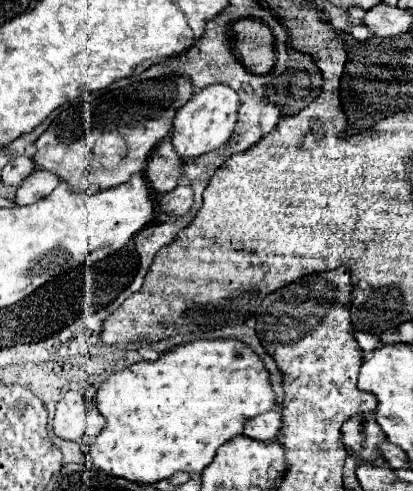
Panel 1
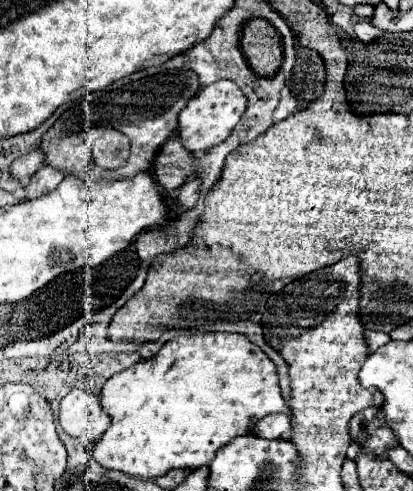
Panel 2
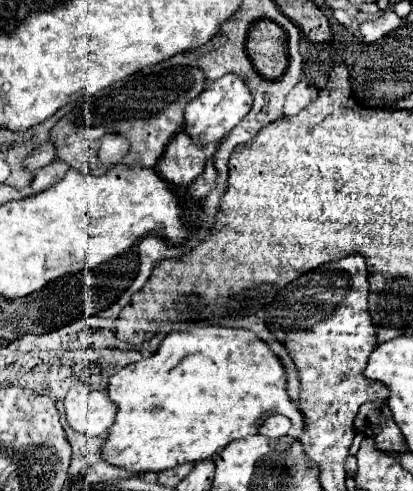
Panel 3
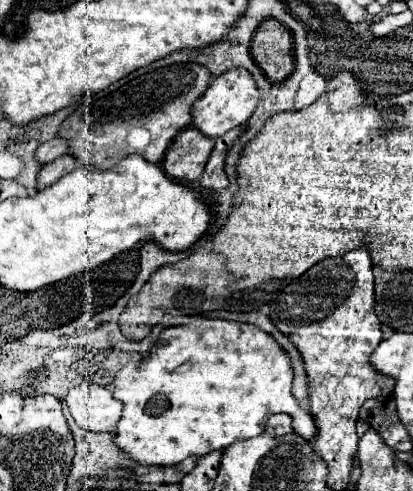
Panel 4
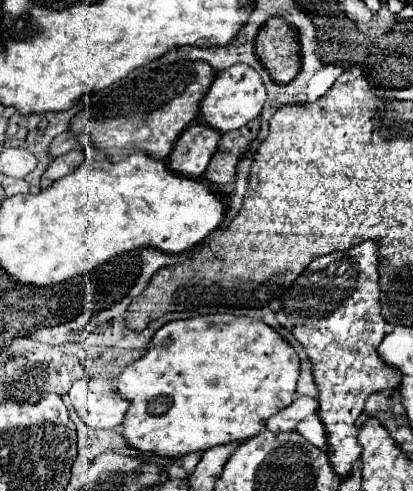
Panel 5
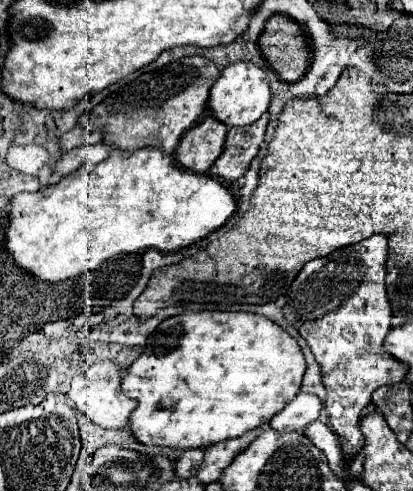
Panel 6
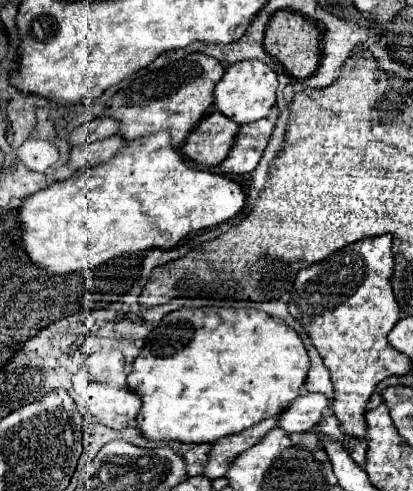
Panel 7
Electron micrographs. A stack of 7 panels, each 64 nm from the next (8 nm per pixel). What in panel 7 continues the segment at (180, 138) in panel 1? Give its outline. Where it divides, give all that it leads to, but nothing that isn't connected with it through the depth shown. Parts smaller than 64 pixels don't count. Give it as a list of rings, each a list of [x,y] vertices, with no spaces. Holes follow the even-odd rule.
[[[244,60],[226,68],[222,80],[214,88],[214,106],[220,114],[236,120],[236,124],[250,124],[264,118],[276,104],[276,72],[260,60]]]

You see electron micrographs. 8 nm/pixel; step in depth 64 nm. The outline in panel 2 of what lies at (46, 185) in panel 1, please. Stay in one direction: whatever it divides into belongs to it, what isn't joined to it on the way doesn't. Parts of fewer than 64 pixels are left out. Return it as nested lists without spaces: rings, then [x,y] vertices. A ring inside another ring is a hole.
[[[42,166],[32,178],[30,182],[26,184],[24,188],[24,198],[28,200],[34,200],[34,198],[40,198],[48,192],[52,192],[60,182],[64,180],[64,174],[52,166]]]

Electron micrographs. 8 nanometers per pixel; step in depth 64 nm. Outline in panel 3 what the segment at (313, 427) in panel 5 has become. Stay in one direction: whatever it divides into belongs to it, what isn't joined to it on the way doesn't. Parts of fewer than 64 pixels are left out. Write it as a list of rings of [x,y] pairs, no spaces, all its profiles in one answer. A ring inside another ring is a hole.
[[[196,324],[190,332],[168,334],[158,352],[148,360],[140,360],[118,370],[108,380],[108,398],[116,406],[116,422],[108,432],[100,452],[102,458],[118,468],[134,474],[162,472],[176,468],[186,462],[202,462],[214,456],[232,440],[256,434],[262,418],[270,414],[284,414],[292,420],[294,438],[304,430],[304,418],[298,406],[286,394],[284,366],[272,354],[266,342],[262,342],[254,332],[244,328],[222,328],[222,326],[202,326]]]

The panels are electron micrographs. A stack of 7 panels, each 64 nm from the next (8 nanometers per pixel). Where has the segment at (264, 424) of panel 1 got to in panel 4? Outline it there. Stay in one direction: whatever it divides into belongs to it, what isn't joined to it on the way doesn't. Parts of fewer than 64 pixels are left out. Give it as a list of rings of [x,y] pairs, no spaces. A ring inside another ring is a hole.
[[[272,414],[266,422],[266,428],[264,428],[266,434],[270,436],[284,436],[284,434],[290,434],[292,432],[292,418],[286,416],[286,414]]]

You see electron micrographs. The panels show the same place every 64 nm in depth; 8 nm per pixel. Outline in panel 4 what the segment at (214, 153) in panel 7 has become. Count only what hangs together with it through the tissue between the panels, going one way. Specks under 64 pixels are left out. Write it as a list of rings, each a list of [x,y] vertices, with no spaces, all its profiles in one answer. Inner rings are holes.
[[[186,128],[168,148],[162,168],[172,180],[198,182],[214,142],[194,128]]]

